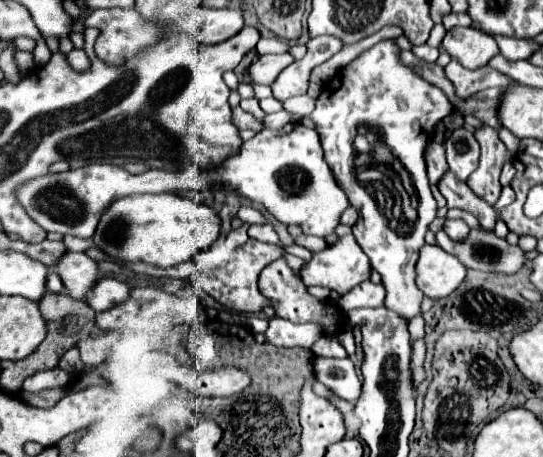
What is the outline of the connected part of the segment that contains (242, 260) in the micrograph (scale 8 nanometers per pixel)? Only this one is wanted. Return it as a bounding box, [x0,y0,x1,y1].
[194,240,282,312]

